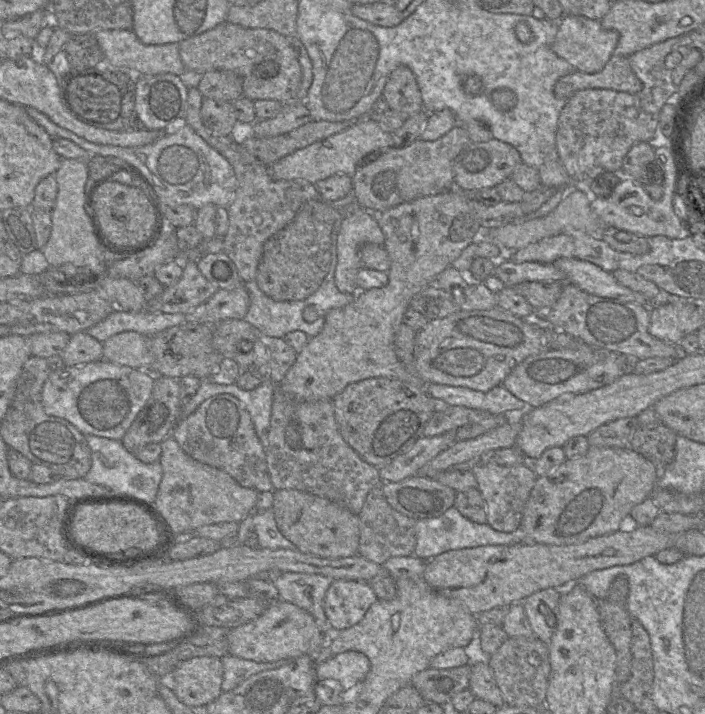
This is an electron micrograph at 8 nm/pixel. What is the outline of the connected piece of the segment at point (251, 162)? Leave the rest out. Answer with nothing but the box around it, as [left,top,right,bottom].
[184,87,321,283]

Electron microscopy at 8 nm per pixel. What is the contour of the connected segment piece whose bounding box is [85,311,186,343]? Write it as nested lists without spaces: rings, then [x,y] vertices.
[[[114,311],[85,332],[103,343],[122,332],[133,331],[146,337],[186,322],[185,314]]]

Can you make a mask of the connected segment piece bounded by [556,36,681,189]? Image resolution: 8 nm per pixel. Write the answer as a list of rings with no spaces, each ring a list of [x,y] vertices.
[[[680,36],[667,39],[637,51],[629,57],[630,67],[642,83],[640,92],[630,94],[612,89],[584,89],[577,91],[568,99],[558,120],[556,148],[559,161],[572,181],[577,184],[575,188],[589,189],[594,180],[589,180],[586,172],[593,167],[621,173],[623,159],[633,145],[640,142],[658,141],[660,111],[669,100],[675,100],[678,97],[678,86],[672,82],[675,57],[671,57],[671,53],[677,48],[677,42],[680,39]]]

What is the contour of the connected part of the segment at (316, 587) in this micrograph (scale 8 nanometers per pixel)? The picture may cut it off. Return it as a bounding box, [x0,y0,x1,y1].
[274,572,333,631]

